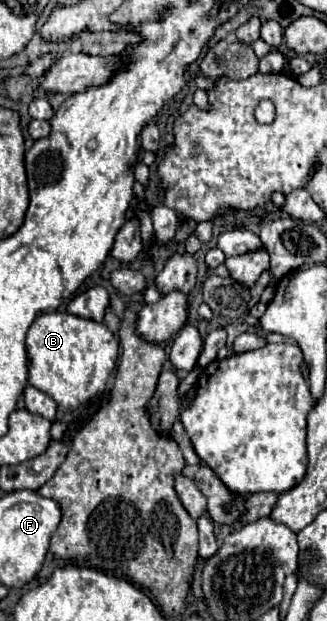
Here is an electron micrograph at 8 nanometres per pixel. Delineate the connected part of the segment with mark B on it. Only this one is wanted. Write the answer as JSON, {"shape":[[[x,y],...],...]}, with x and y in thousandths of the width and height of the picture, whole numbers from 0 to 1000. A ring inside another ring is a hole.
{"shape":[[[211,502],[125,506],[83,535],[83,570],[95,580],[89,618],[150,634],[174,660],[217,663],[321,625],[352,593],[358,560],[364,551],[321,522],[235,512]]]}

